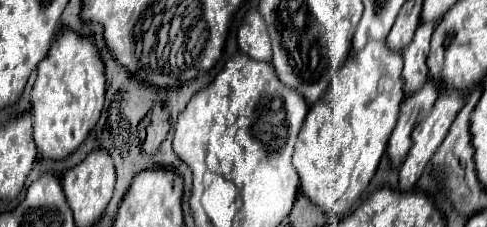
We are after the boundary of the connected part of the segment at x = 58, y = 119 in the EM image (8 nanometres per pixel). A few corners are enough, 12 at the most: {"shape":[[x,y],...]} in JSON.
{"shape":[[63,29],[37,67],[33,139],[73,153],[105,101],[91,35]]}

